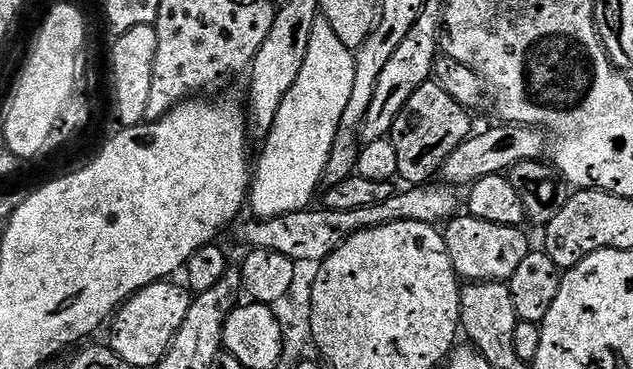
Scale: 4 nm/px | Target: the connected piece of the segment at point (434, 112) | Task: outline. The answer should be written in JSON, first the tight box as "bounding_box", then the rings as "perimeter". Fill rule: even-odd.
{"bounding_box":[388,82,472,186],"perimeter":[[[427,82],[420,85],[406,104],[406,109],[395,117],[394,124],[388,133],[388,139],[396,150],[396,162],[398,163],[397,175],[399,177],[403,176],[407,180],[406,184],[410,186],[433,181],[437,177],[434,175],[440,172],[446,161],[450,159],[451,152],[472,136],[470,117],[472,117],[471,113],[459,105],[450,96],[450,93],[442,88],[440,83]]]}

